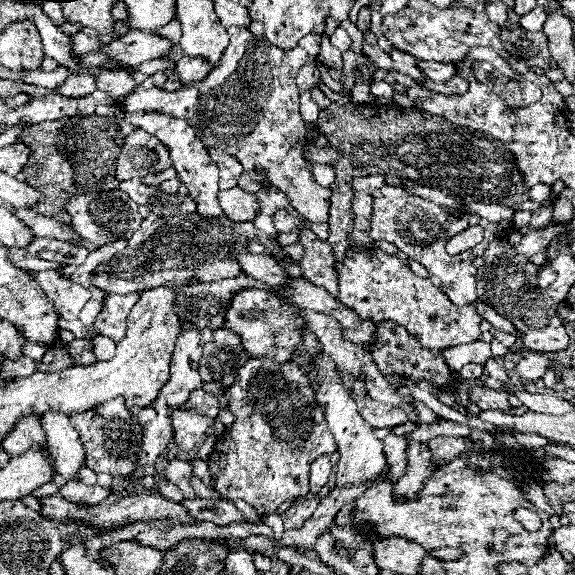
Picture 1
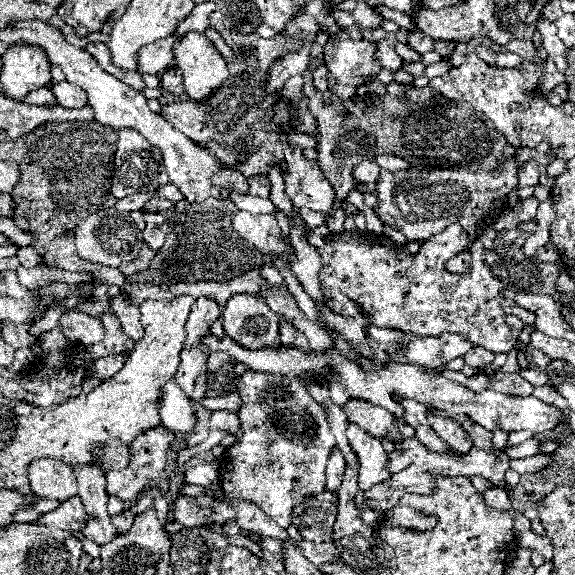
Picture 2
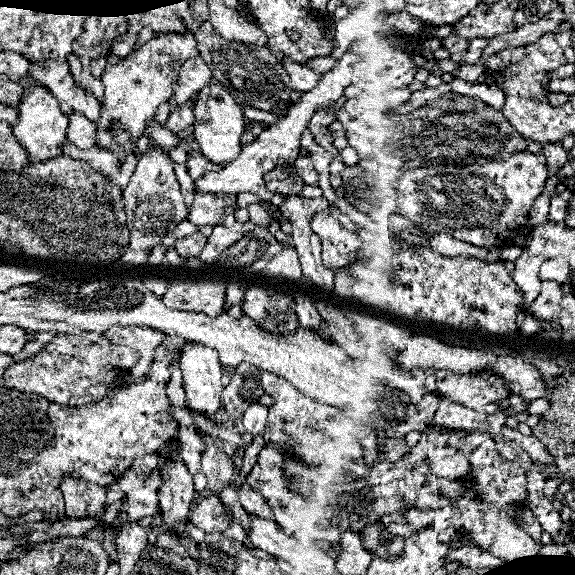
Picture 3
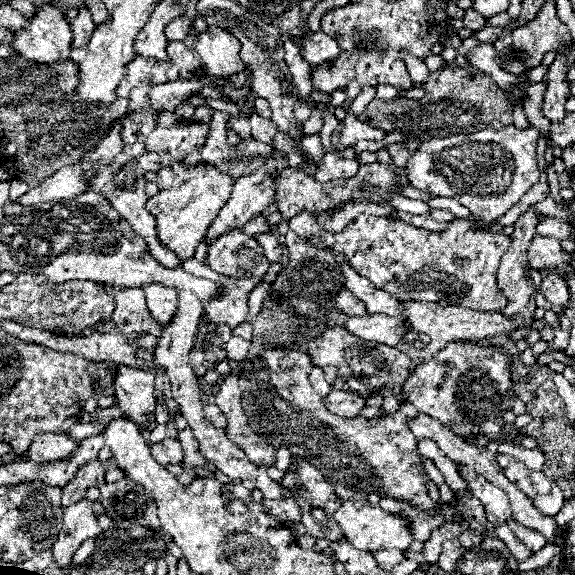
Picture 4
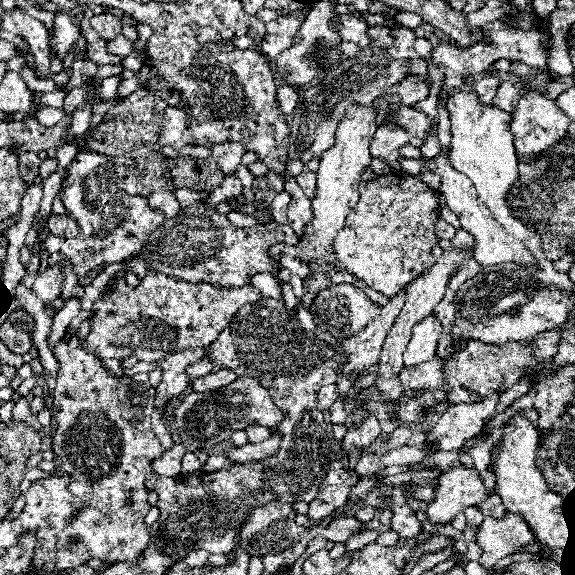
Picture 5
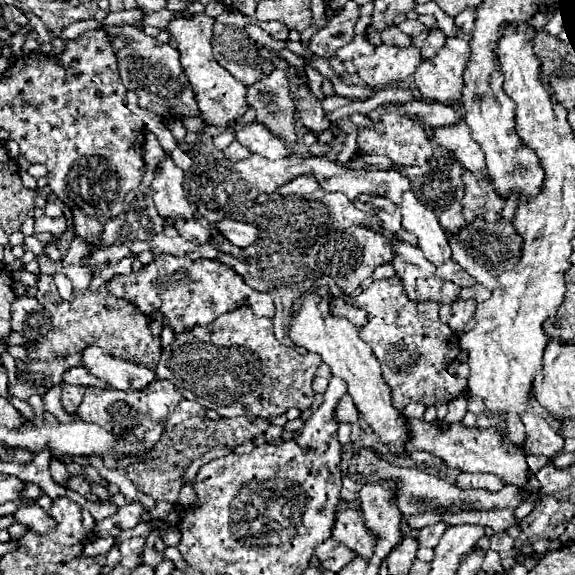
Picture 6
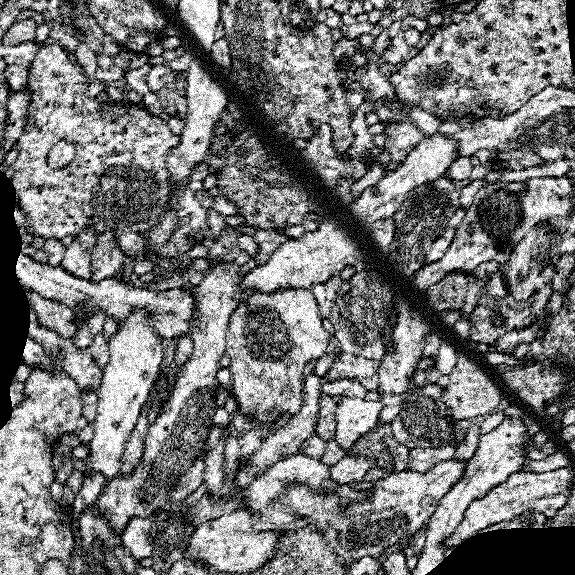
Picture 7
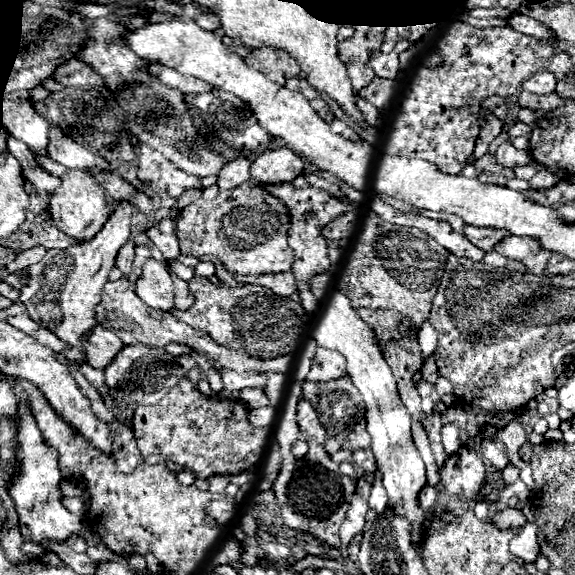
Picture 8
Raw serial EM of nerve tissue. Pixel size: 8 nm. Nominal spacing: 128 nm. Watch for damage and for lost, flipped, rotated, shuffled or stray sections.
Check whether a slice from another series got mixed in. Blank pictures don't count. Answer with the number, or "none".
none

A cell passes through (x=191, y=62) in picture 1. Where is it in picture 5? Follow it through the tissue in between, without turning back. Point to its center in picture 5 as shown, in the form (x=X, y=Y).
(x=411, y=91)

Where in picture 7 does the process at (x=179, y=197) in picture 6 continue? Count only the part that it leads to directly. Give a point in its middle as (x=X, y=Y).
(x=547, y=124)

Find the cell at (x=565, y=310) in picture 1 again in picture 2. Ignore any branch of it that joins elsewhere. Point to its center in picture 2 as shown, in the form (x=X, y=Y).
(x=567, y=284)

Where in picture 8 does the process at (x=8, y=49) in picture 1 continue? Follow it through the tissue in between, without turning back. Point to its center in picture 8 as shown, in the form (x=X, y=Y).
(x=79, y=210)

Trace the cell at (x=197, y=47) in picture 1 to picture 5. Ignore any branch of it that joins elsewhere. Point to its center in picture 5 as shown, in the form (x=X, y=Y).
(x=341, y=168)

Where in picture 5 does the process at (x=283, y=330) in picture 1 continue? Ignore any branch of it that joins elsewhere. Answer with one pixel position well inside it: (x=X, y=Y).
(x=342, y=310)

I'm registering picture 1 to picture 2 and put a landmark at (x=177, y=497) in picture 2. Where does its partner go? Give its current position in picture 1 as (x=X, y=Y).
(x=168, y=488)

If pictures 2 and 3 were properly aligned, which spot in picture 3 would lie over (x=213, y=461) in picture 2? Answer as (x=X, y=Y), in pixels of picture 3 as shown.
(x=240, y=467)

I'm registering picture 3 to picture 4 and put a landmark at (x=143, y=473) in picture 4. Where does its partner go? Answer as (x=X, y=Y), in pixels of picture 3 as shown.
(x=178, y=542)

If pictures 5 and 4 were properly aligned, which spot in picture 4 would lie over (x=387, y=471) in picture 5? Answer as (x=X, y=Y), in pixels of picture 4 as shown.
(x=179, y=410)

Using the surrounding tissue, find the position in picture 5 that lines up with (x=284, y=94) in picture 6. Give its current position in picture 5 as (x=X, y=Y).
(x=315, y=479)

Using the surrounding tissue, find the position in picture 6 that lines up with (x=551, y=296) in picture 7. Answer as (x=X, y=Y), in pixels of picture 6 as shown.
(x=278, y=43)

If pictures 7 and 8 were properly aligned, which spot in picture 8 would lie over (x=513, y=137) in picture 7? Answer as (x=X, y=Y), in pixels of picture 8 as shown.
(x=391, y=530)

